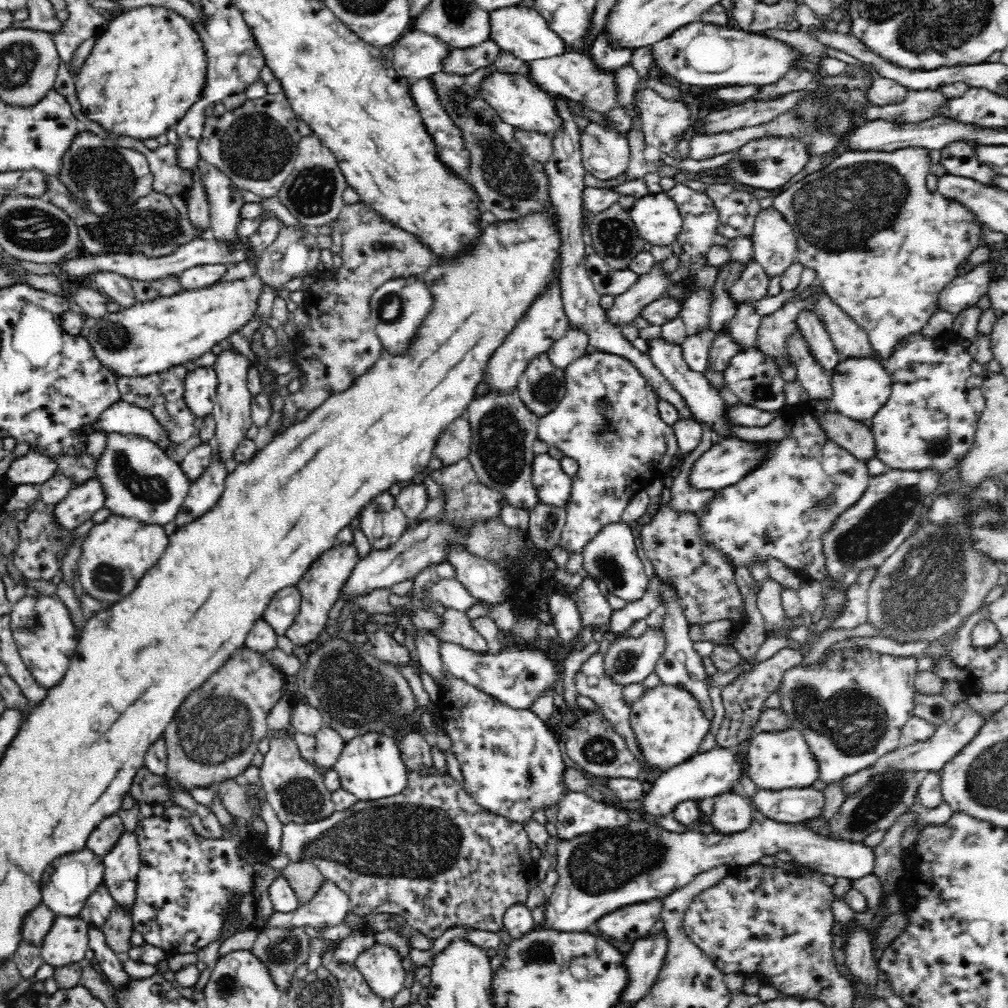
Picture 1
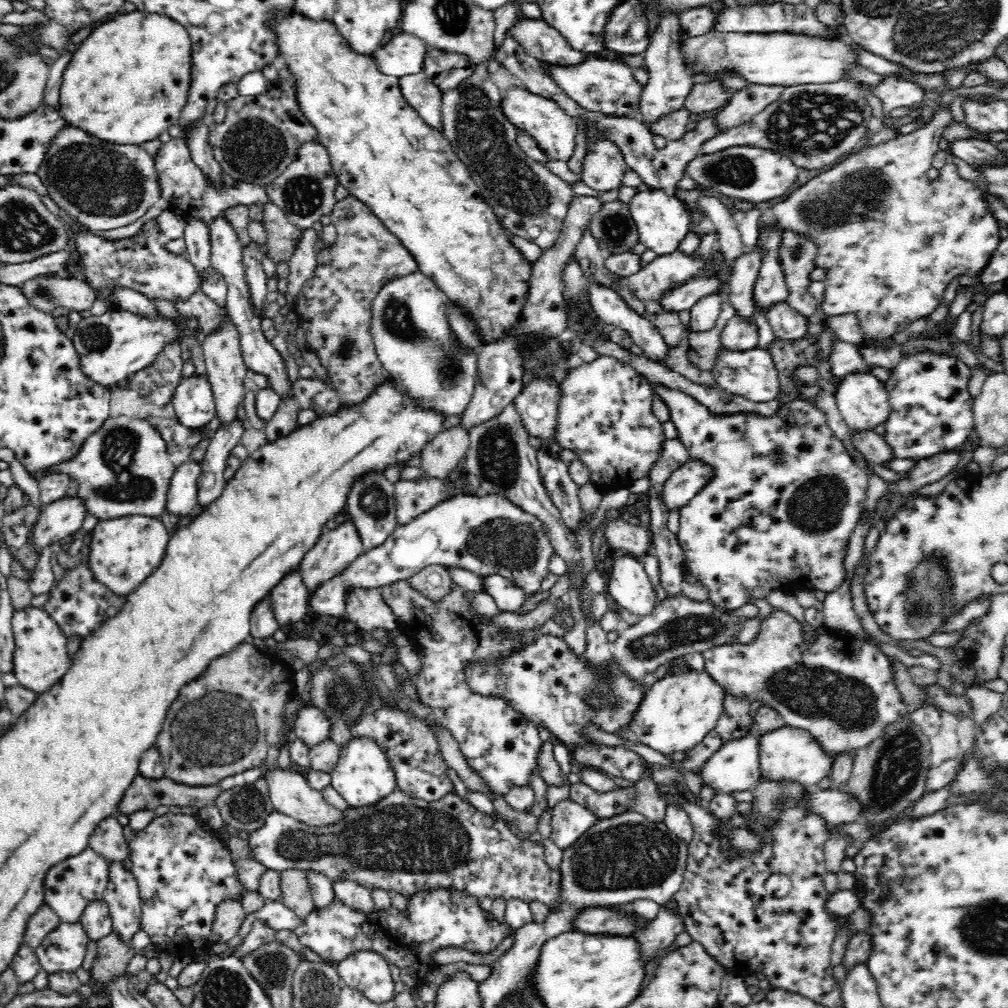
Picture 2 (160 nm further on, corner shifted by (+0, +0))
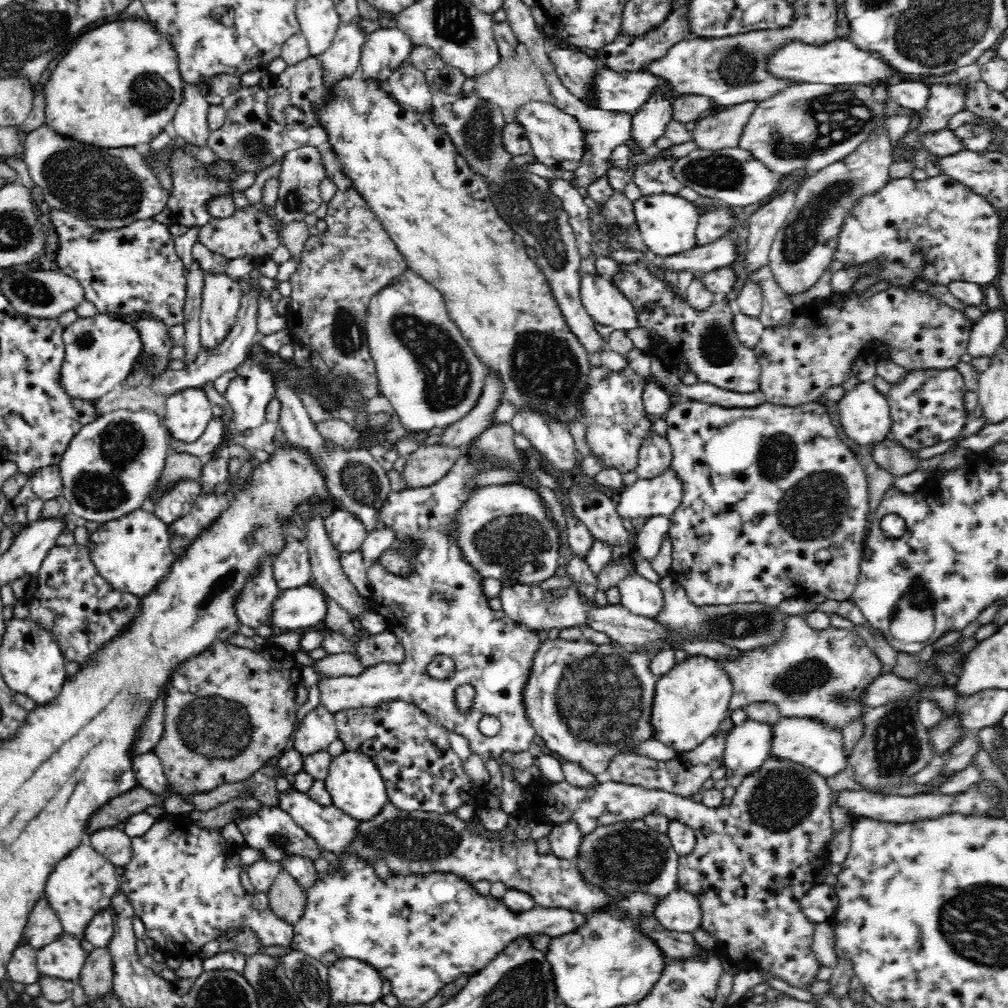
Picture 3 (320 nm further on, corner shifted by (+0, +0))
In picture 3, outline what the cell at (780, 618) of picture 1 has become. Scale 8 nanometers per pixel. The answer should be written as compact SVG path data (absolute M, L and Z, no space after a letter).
M786 614L780 636L768 646L758 646L748 650L738 649L732 657L718 657L716 664L728 675L732 694L728 710L744 709L754 702L769 702L780 713L781 718L809 718L821 722L830 730L843 731L852 722L862 721L870 706L864 705L862 698L876 678L882 676L883 666L876 653L860 642L856 632L834 628L812 628L803 615Z

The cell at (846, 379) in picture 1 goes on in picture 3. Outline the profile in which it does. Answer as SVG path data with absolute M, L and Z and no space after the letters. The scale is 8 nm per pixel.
M860 382L850 392L846 392L839 403L839 418L844 432L858 446L868 448L880 440L890 437L892 428L891 409L887 396L881 394L871 382Z

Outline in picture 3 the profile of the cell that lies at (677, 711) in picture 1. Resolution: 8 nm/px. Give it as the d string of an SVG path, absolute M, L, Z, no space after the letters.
M690 655L684 661L675 664L672 670L663 674L656 681L649 720L653 739L680 753L696 748L703 740L714 734L728 716L731 694L732 685L728 675L716 664L714 659L704 655Z

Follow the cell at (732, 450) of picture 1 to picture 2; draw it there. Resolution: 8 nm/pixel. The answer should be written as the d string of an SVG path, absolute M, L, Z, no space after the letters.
M692 457L666 480L665 504L668 504L671 510L687 506L714 478L714 465L702 458Z

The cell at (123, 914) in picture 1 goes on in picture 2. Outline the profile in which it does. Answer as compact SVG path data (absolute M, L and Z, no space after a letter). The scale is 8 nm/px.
M112 930L97 940L97 956L89 970L96 983L110 982L112 978L126 973L127 964L136 956L137 950L128 945L120 933Z

